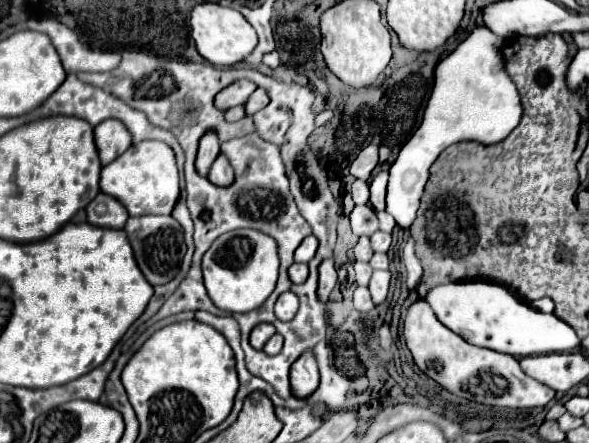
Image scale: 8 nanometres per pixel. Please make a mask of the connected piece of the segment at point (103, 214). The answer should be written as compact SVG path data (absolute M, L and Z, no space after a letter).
M99 192L95 196L95 200L91 200L91 204L87 204L85 214L87 214L87 222L91 222L95 226L103 226L103 228L123 228L127 216L129 216L117 198L103 194L103 192Z

